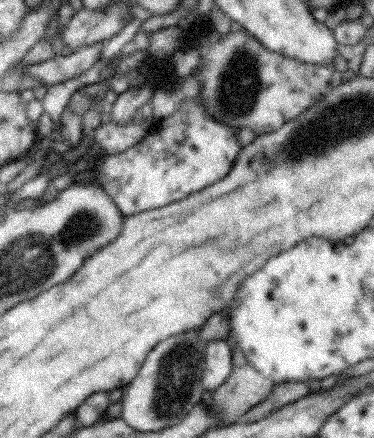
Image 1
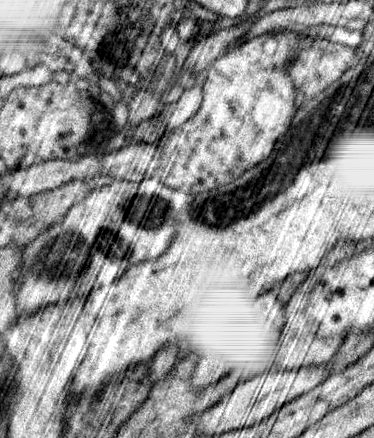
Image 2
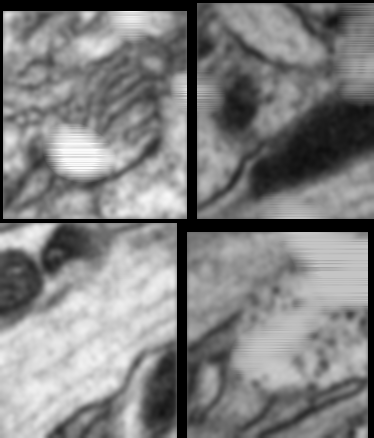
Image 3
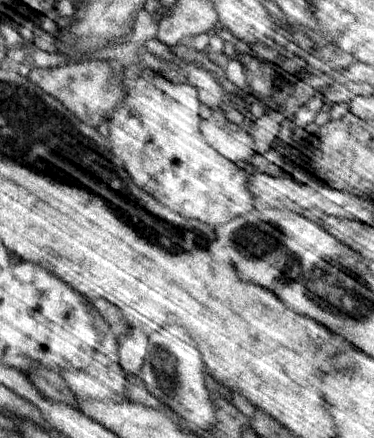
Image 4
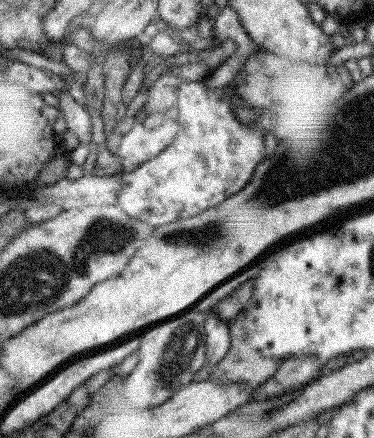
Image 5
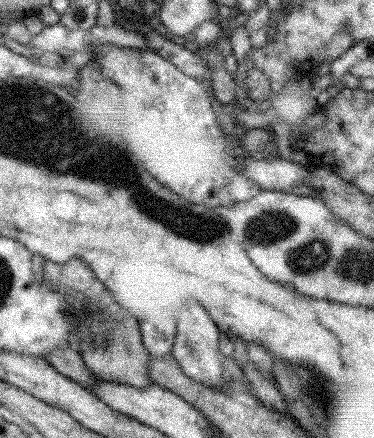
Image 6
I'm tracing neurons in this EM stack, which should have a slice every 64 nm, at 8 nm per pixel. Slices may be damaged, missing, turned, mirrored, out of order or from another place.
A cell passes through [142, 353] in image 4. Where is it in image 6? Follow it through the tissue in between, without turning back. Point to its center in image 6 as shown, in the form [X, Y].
[157, 325]

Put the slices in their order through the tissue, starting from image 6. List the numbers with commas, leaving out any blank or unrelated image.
6, 2, 4, 5, 3, 1

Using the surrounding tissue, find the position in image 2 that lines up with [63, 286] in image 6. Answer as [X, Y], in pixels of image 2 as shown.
[363, 260]

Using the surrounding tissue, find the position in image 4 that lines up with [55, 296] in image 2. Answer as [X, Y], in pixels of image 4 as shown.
[341, 327]

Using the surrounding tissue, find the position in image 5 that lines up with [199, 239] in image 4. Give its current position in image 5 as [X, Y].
[173, 237]

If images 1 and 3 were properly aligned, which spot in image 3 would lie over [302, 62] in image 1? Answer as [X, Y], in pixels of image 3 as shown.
[300, 74]

